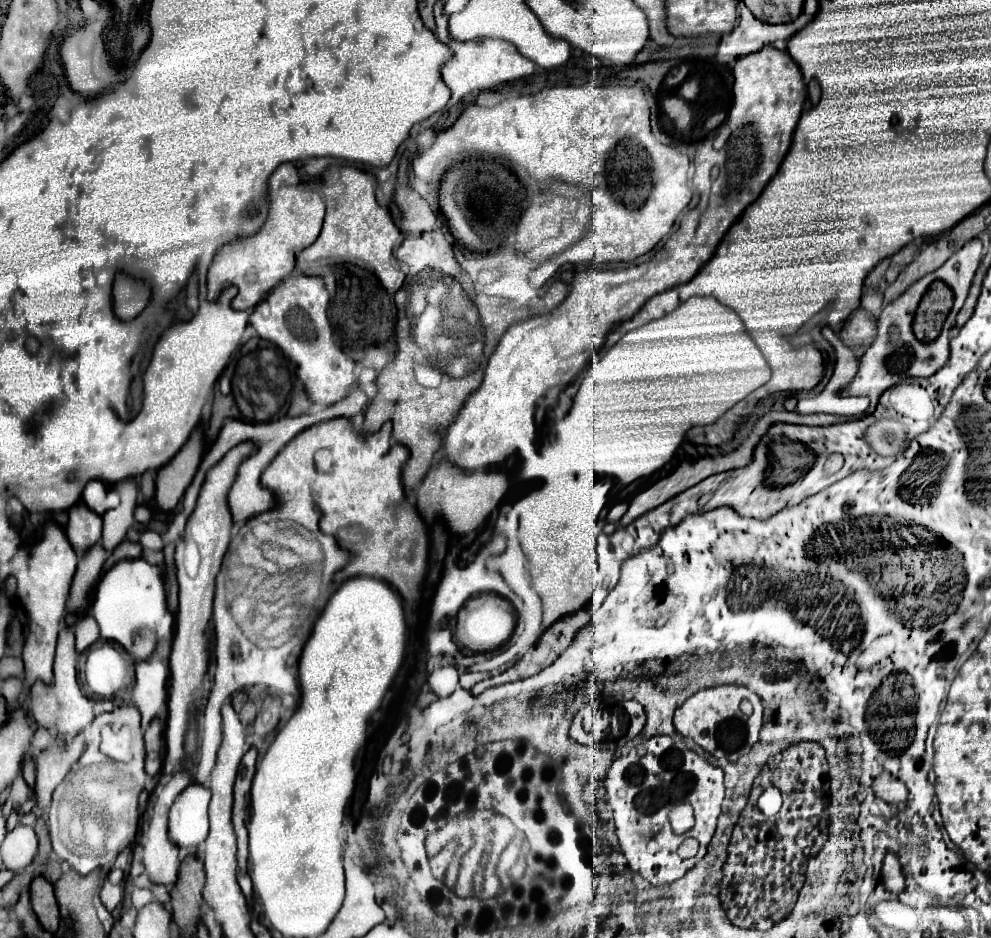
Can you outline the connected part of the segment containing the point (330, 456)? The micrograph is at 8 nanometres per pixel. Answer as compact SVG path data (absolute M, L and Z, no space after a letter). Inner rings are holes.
M332 450L316 452L316 468L320 472L334 472L336 470L336 454Z

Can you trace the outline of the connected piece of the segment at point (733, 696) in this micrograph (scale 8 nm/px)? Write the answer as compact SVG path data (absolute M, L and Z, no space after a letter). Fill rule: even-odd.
M712 686L696 692L690 696L674 714L674 726L684 738L692 738L696 744L700 744L706 752L710 752L716 758L728 758L736 760L750 752L750 748L758 742L758 732L762 728L762 704L760 698L750 692L746 686ZM740 700L750 700L754 706L754 712L750 716L742 714L738 704Z

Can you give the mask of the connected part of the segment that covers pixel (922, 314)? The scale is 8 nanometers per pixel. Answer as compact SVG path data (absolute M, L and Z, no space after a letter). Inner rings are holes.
M936 280L916 310L914 336L924 344L934 342L942 330L942 324L952 308L952 304L954 304L952 290L944 282Z

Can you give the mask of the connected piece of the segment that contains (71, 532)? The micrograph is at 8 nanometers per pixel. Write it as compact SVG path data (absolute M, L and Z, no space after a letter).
M74 506L68 510L70 520L66 526L66 536L72 548L78 554L84 554L86 548L92 548L92 544L98 544L102 538L102 518L92 514L84 506Z

